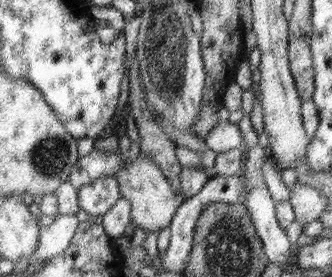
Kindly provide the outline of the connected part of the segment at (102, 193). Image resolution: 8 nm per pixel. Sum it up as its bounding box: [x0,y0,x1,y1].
[78,176,122,216]

